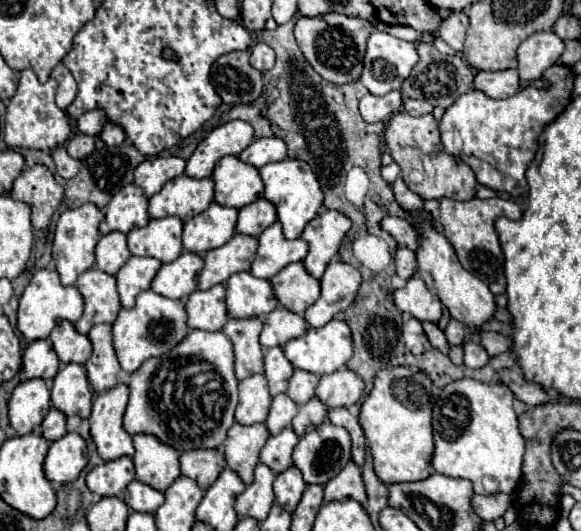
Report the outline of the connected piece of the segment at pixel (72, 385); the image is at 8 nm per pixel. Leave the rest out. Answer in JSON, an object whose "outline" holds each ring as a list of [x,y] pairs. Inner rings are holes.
{"outline":[[[62,363],[52,383],[52,405],[64,415],[90,417],[92,391],[84,365]]]}

